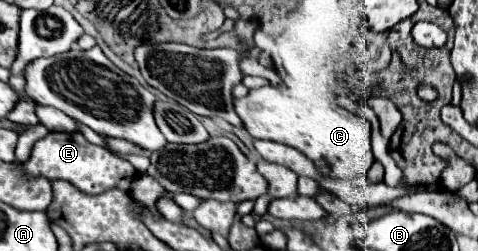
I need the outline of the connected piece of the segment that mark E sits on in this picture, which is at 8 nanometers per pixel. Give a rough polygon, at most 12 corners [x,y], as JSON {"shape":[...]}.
{"shape":[[81,133],[33,145],[31,177],[63,179],[83,193],[129,191],[129,161]]}

